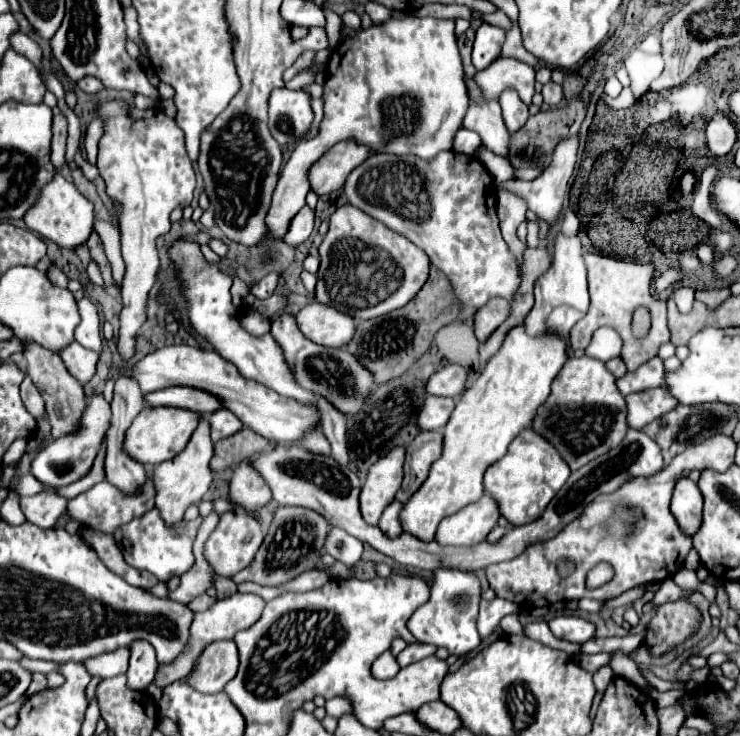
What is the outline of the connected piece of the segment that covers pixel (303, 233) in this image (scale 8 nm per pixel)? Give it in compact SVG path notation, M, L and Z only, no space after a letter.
M303 206L291 220L289 224L289 230L287 234L283 236L283 242L297 248L299 244L303 244L309 236L311 236L311 230L313 230L313 218L315 218L315 212L309 208L309 206Z

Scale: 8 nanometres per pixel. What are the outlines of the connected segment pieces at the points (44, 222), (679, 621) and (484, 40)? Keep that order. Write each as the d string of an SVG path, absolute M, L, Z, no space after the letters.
M59 172L53 176L51 182L47 182L35 204L25 214L25 224L29 230L41 234L43 238L53 240L59 246L75 248L83 242L87 242L91 230L93 230L93 204L75 188L73 182L67 182Z
M687 600L667 602L657 608L655 618L649 622L645 648L651 654L663 654L675 644L681 644L699 628L701 614Z
M481 24L473 44L473 66L485 70L501 56L501 46L505 42L505 32L499 26Z

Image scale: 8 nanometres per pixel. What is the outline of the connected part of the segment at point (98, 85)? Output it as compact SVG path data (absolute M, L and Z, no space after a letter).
M85 76L85 78L81 78L77 82L77 86L87 94L95 94L95 92L99 92L103 88L103 82L99 78L95 78L95 76Z

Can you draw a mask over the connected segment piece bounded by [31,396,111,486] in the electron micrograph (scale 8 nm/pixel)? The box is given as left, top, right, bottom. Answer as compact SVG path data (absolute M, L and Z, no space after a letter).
M103 396L99 398L91 398L91 402L87 404L87 408L83 410L83 416L77 424L77 428L67 434L67 436L61 436L57 440L51 440L31 462L31 472L33 476L43 482L45 486L65 486L65 484L71 484L79 478L83 478L91 466L93 466L93 460L97 456L97 452L101 450L101 442L105 438L105 432L111 424L111 410L109 410L109 404L105 402Z

